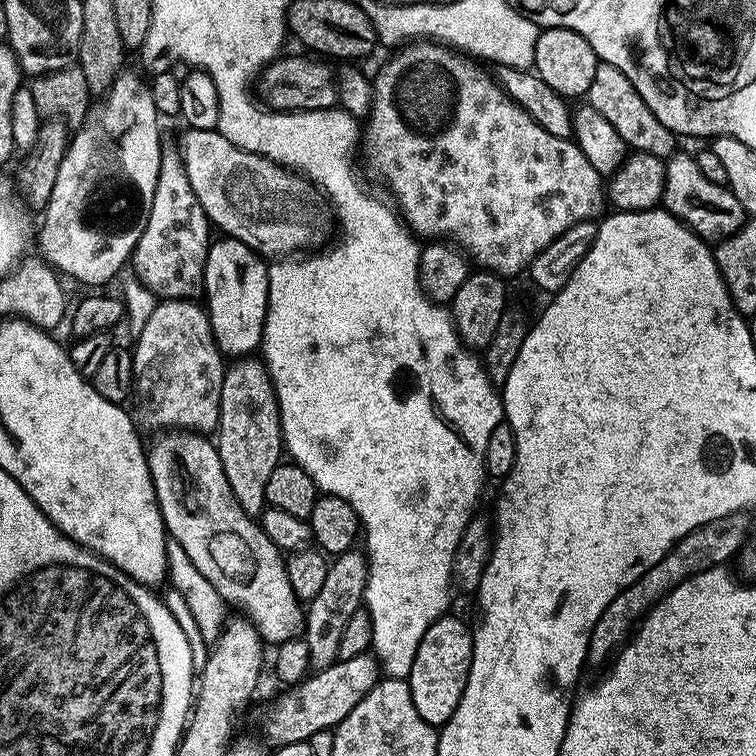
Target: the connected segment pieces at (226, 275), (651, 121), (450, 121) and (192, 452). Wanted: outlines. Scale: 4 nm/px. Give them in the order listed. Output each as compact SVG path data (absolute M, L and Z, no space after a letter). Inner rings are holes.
M221 235L219 238L213 239L209 243L204 263L202 300L212 323L216 344L225 357L242 358L255 353L252 351L255 348L257 351L261 347L264 338L264 323L268 313L268 264L265 257L250 246L246 246L246 242L236 240L233 236Z
M597 63L594 70L594 82L590 82L586 102L591 108L598 110L598 114L602 114L602 118L606 118L606 122L610 122L614 130L618 130L618 135L624 139L629 149L654 154L661 158L667 158L677 151L677 137L662 122L658 122L654 110L650 110L646 102L642 102L642 94L634 90L630 78L626 78L626 74L618 70L618 66Z
M413 40L397 47L393 52L396 53L377 70L372 80L373 109L363 125L362 132L366 137L368 160L372 163L373 170L388 183L393 196L391 199L399 215L417 237L428 236L424 238L432 242L455 242L464 249L473 265L489 272L496 272L505 278L511 278L518 275L523 268L525 271L531 265L532 259L548 248L566 230L583 220L595 221L605 211L603 210L606 208L605 177L601 176L598 170L594 170L594 166L590 166L586 154L582 154L576 141L571 138L558 138L550 134L550 130L538 126L538 122L534 122L532 115L522 110L522 106L515 104L505 94L503 88L493 81L492 85L476 69L475 59L456 51L455 48L449 48L447 44L437 44L431 40Z
M168 430L157 436L160 437L147 449L148 469L167 535L176 539L186 550L187 557L210 585L218 590L224 603L233 609L236 607L251 620L265 641L278 645L297 639L303 633L306 612L290 586L290 578L286 578L285 557L281 549L266 538L259 523L246 515L242 506L238 506L234 490L230 490L230 482L226 482L226 470L222 470L222 458L215 443L207 435L183 430Z

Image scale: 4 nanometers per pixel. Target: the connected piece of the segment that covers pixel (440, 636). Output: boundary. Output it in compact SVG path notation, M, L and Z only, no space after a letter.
M445 614L433 622L430 630L422 634L422 642L418 642L418 654L414 654L414 666L407 682L410 694L414 694L414 707L430 725L445 724L466 690L472 661L472 634L469 625L467 628L458 617Z

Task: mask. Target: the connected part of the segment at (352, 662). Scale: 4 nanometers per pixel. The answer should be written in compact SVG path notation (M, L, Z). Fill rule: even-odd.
M371 654L337 660L326 670L312 672L299 684L284 690L276 705L269 710L267 743L272 746L303 744L311 741L314 734L335 729L344 721L346 714L350 714L366 694L370 694L381 676L380 666Z

